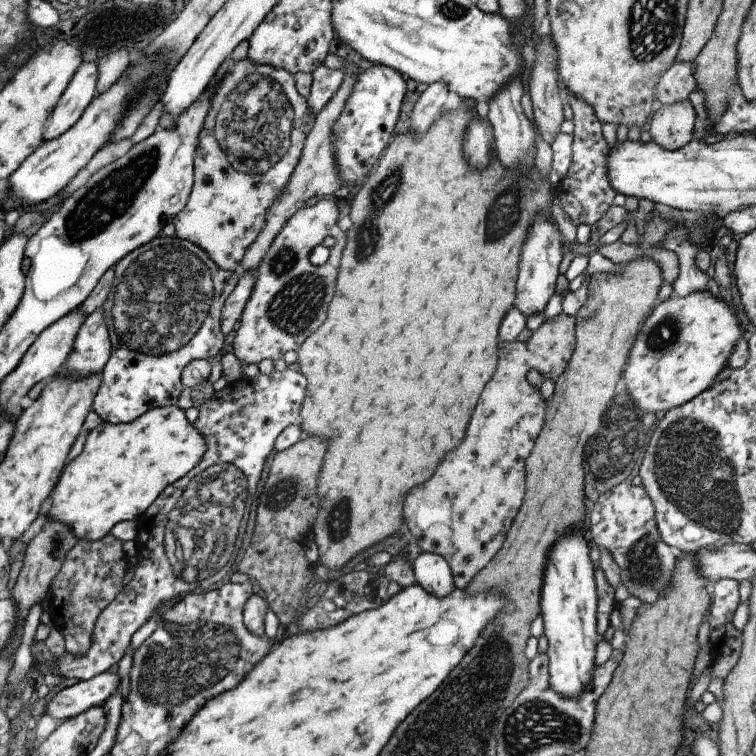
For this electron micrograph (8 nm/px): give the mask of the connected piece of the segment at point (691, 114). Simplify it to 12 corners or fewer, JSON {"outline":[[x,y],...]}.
{"outline":[[689,100],[652,112],[650,140],[674,151],[694,136]]}

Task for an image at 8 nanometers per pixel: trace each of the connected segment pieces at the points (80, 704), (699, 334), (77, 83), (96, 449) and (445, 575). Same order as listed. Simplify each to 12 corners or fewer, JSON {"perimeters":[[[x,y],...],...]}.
{"perimeters":[[[104,673],[58,691],[43,715],[62,721],[117,691]],[[709,291],[667,298],[630,348],[641,412],[678,407],[727,366],[741,328]],[[81,62],[48,116],[43,141],[77,122],[96,94],[96,62]],[[175,405],[102,422],[46,518],[81,541],[141,518],[205,452]],[[422,552],[411,560],[414,582],[444,597],[455,588],[442,556]]]}

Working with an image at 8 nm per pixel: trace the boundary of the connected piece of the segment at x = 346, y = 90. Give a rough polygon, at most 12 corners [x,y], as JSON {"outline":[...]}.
{"outline":[[358,56],[314,116],[299,160],[238,264],[256,270],[270,242],[307,199],[342,186],[332,140]]}

